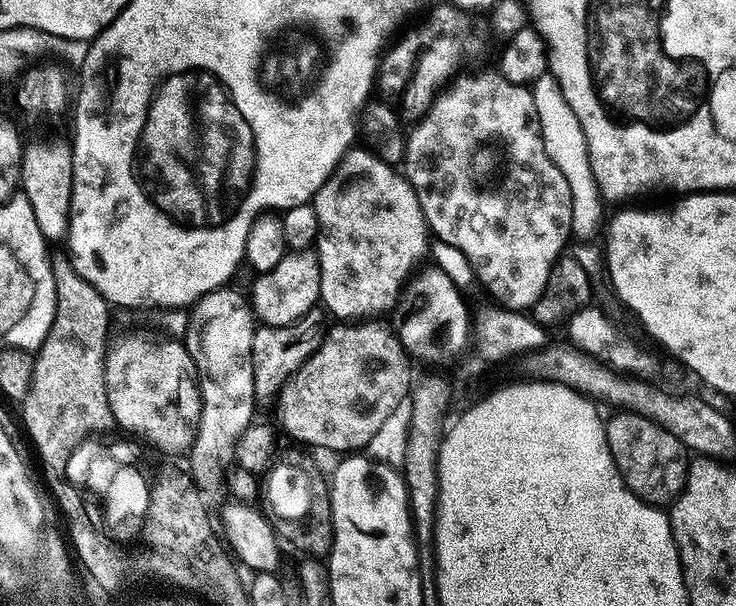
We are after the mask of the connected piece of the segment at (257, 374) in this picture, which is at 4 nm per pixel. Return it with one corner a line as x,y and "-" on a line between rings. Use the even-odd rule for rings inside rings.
323,307
311,308
302,318
298,318
292,324
269,328
257,327
254,334
254,346
252,347
252,365
254,366
254,386
257,397
273,397
279,393
284,381
289,380
292,374
299,370
310,357
322,346
326,335
326,312

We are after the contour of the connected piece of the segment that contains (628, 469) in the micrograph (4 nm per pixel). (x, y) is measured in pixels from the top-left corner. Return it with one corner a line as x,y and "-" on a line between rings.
629,410
617,411
617,416
604,420
606,442
610,446
610,454
618,466
629,488
639,500
657,506
671,505
684,488
686,475
685,449
674,434
667,432
662,425
645,416
639,416

